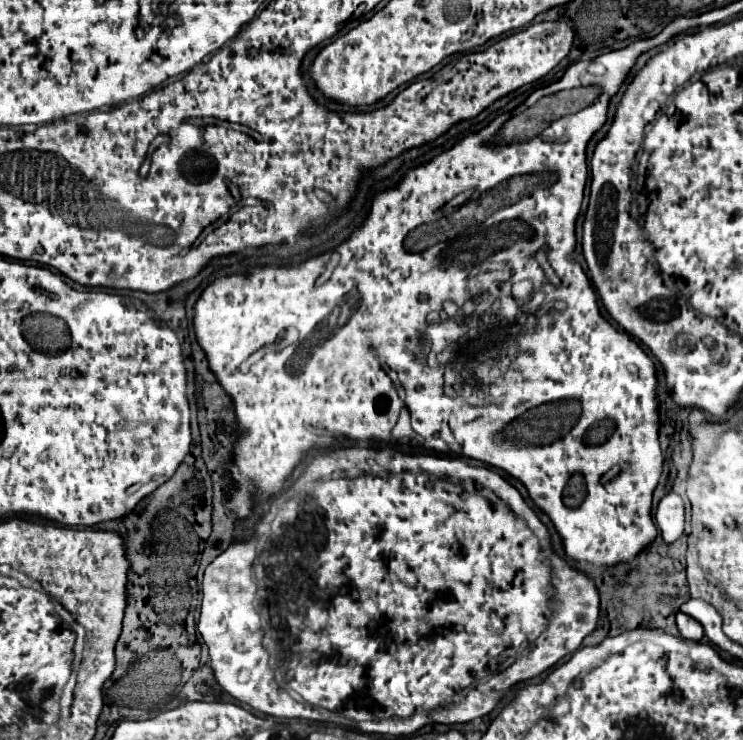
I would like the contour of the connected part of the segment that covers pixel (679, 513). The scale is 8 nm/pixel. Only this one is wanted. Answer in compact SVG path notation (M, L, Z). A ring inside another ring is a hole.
M668 493L656 509L656 527L666 543L672 543L684 533L684 515L686 507L680 495Z

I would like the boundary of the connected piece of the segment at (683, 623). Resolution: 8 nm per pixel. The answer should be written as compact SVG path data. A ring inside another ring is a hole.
M678 611L676 613L676 623L678 623L678 631L684 639L690 639L690 641L700 641L702 639L702 635L704 635L702 625L696 619L692 619L690 615L684 615L682 611Z

